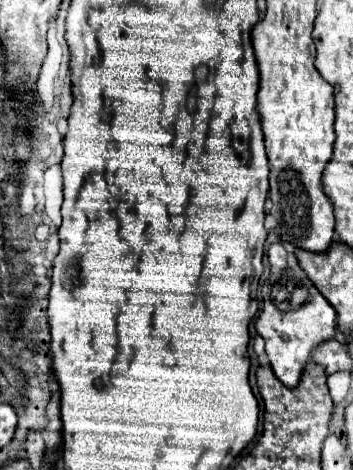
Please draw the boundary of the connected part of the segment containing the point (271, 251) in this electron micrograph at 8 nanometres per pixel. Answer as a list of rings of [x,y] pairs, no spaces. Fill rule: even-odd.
[[[272,244],[268,248],[268,260],[270,260],[270,266],[276,266],[276,268],[286,268],[286,250],[282,244]]]

